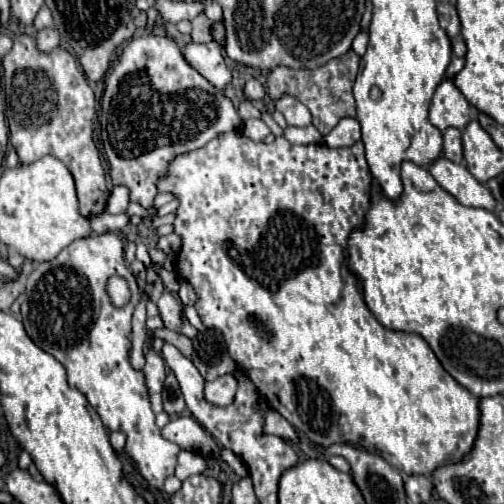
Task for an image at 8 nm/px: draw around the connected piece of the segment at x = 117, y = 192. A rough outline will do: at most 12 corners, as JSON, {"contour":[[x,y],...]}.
{"contour":[[114,185],[106,203],[112,215],[126,213],[128,189]]}

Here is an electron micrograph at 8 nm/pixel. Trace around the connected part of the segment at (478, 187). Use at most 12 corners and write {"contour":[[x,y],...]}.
{"contour":[[440,157],[430,173],[462,205],[496,209],[490,189]]}

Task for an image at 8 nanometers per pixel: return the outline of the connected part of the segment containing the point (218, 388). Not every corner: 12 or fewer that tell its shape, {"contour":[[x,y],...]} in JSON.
{"contour":[[234,375],[206,383],[206,399],[230,405],[236,393]]}

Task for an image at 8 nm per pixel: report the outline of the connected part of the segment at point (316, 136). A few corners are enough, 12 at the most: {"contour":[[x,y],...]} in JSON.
{"contour":[[312,125],[286,127],[290,143],[320,143],[322,135]]}

